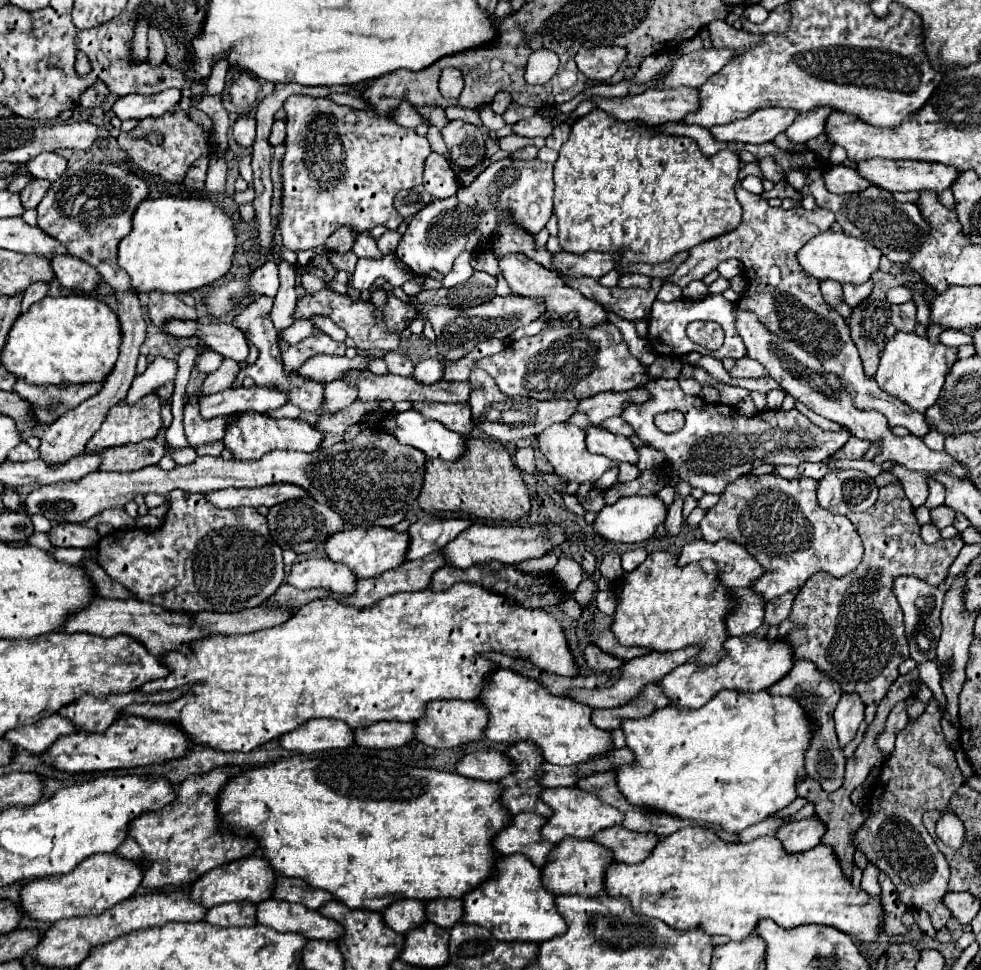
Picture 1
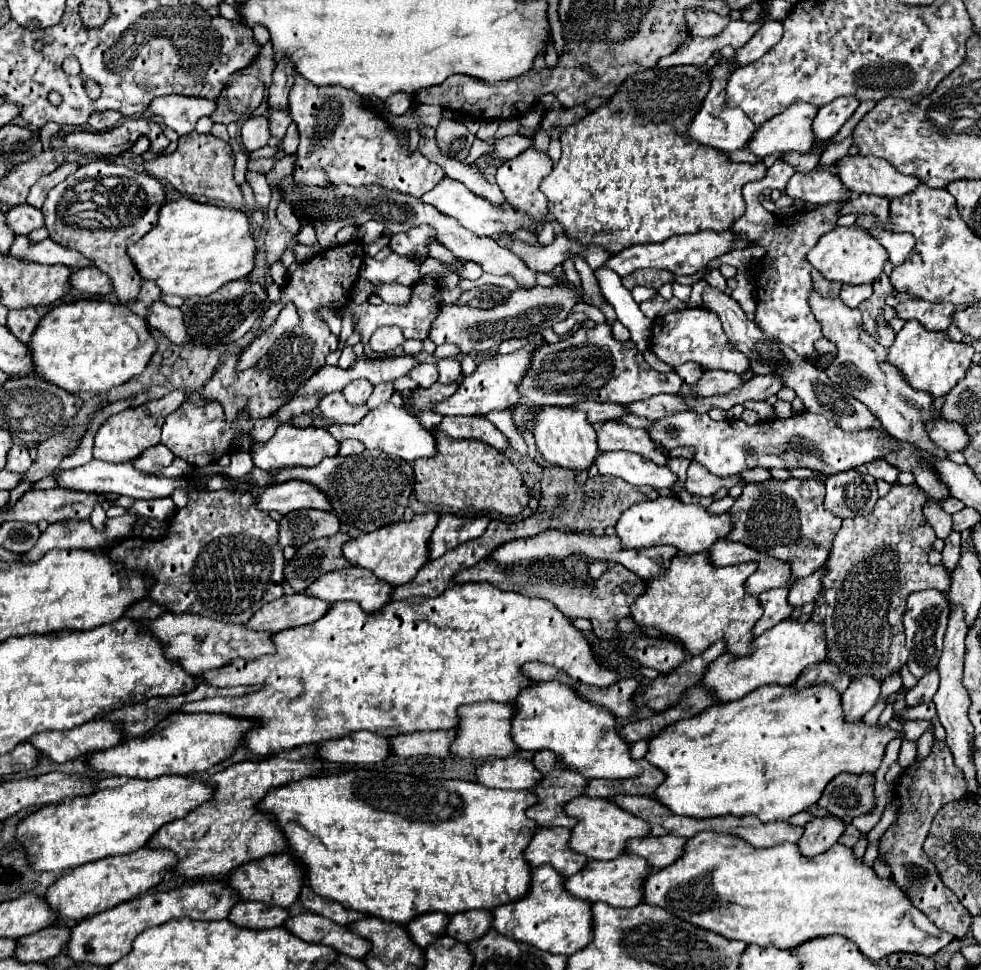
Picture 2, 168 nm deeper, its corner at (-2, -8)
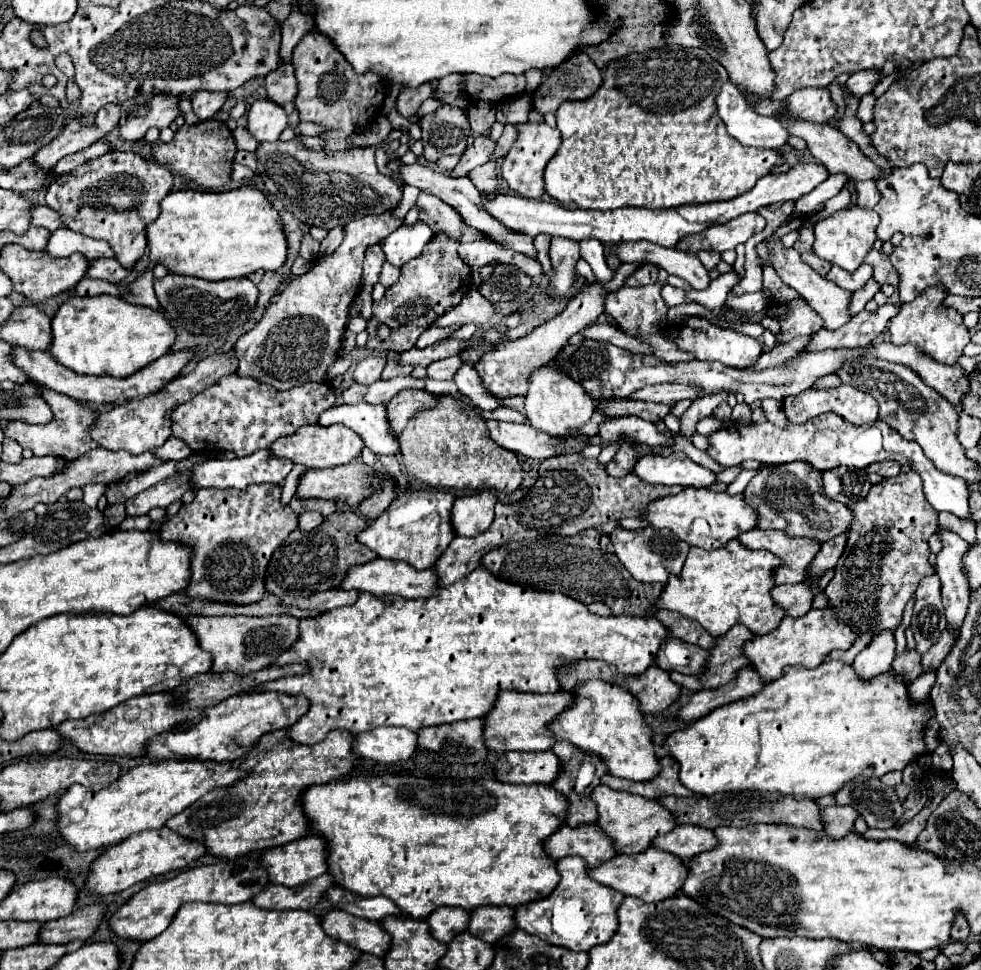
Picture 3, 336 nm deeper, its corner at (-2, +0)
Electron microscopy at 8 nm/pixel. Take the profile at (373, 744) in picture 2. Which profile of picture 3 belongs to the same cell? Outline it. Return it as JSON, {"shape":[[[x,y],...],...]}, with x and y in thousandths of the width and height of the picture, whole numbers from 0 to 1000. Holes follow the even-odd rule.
{"shape":[[[381,751],[361,759],[359,775],[367,781],[381,786],[404,786],[414,784],[424,773],[424,755],[416,751]]]}

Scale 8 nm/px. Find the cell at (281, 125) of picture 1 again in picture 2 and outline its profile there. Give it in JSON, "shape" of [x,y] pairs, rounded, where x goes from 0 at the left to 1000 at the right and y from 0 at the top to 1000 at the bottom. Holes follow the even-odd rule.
{"shape":[[[277,113],[273,115],[273,122],[275,122],[275,136],[277,140],[285,146],[292,138],[292,132],[296,130],[298,122],[296,122],[296,115],[294,113]]]}

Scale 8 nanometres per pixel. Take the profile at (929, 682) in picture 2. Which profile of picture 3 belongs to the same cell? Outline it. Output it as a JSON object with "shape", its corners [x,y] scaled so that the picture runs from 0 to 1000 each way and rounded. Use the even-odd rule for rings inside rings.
{"shape":[[[960,652],[958,660],[940,676],[940,693],[946,693],[946,691],[956,691],[960,680],[966,676],[966,672],[970,670],[970,664],[972,664],[972,656],[970,652]]]}

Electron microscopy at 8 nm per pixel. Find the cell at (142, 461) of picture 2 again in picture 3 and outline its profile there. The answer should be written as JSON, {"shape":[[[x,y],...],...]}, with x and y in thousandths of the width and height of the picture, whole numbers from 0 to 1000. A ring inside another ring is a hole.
{"shape":[[[171,452],[163,462],[157,464],[157,468],[163,474],[188,474],[190,470],[196,468],[196,464],[181,452]]]}

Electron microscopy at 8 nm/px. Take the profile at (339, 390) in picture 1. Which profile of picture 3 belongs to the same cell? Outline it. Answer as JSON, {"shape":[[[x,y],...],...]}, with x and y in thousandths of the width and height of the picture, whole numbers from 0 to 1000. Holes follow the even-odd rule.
{"shape":[[[387,367],[371,369],[361,381],[361,392],[365,396],[381,396],[383,392],[387,392],[391,377],[393,377],[393,369],[387,369]]]}

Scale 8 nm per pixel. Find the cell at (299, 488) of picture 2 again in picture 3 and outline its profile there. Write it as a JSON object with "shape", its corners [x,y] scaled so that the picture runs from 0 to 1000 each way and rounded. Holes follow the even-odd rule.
{"shape":[[[363,472],[353,480],[312,485],[312,489],[306,491],[300,511],[340,515],[363,524],[381,503],[385,503],[385,499],[381,485]]]}

